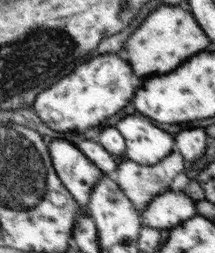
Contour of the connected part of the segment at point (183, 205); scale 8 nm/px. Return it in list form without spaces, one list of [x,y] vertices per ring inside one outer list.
[[[172,190],[154,196],[145,210],[141,211],[142,226],[152,229],[176,227],[179,223],[193,218],[197,214],[196,202],[184,192]]]

